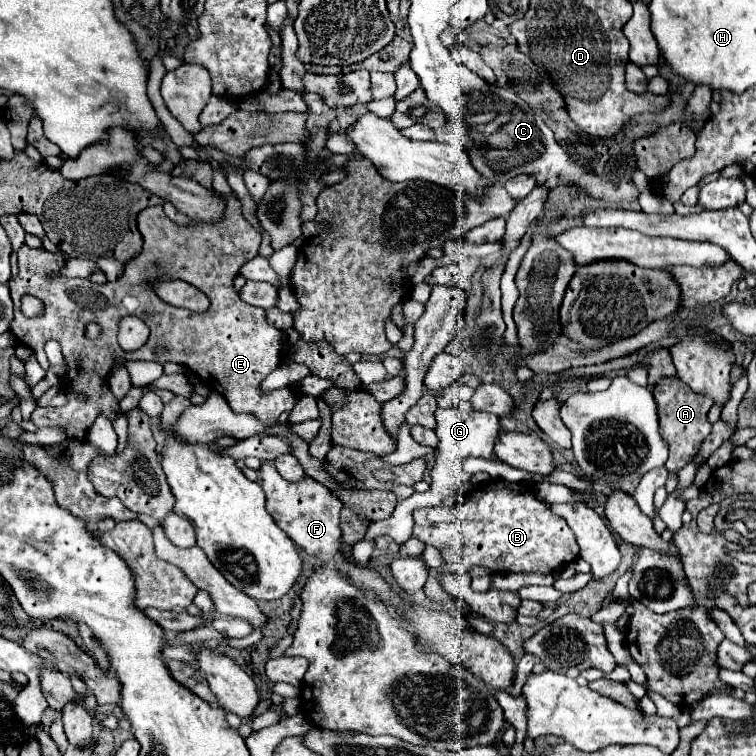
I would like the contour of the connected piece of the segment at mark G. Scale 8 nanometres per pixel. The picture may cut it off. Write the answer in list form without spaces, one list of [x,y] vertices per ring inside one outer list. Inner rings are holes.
[[[459,405],[459,407],[447,407],[447,409],[437,409],[435,411],[435,419],[437,419],[437,437],[439,437],[439,447],[437,447],[437,461],[431,469],[431,489],[427,493],[413,493],[409,499],[405,499],[399,505],[405,507],[397,507],[399,511],[407,511],[411,513],[417,507],[433,507],[433,505],[441,505],[441,501],[453,493],[453,483],[451,481],[453,473],[459,471],[459,467],[463,467],[463,461],[471,455],[481,455],[485,459],[491,461],[499,461],[495,457],[495,439],[499,435],[499,417],[491,415],[491,413],[483,413],[483,411],[475,411],[471,405]]]

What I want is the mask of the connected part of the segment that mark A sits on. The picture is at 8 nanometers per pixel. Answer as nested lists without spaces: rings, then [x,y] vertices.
[[[679,377],[659,379],[653,387],[653,397],[659,413],[659,431],[669,447],[669,459],[665,467],[667,471],[677,473],[687,465],[687,461],[691,461],[699,443],[711,433],[711,423],[707,421],[707,413],[713,401],[709,397],[699,397],[699,393],[689,389],[689,385],[685,385]]]

